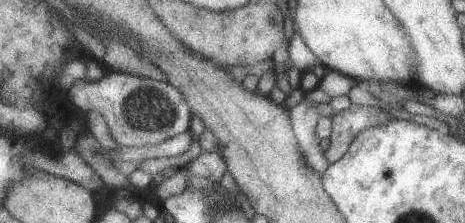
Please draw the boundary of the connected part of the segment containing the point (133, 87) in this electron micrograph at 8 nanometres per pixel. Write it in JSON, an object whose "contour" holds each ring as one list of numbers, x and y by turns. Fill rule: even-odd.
{"contour":[[115,71,97,82,77,81,71,89,71,100,81,110,99,112,111,136,121,146,159,145,189,131,193,110,187,99,169,81,157,81,133,73]]}

